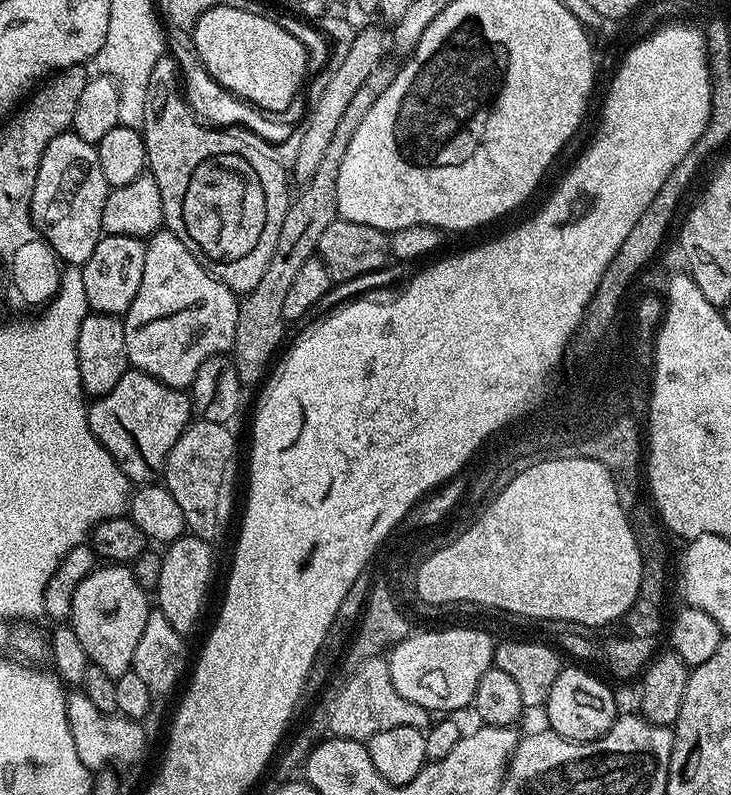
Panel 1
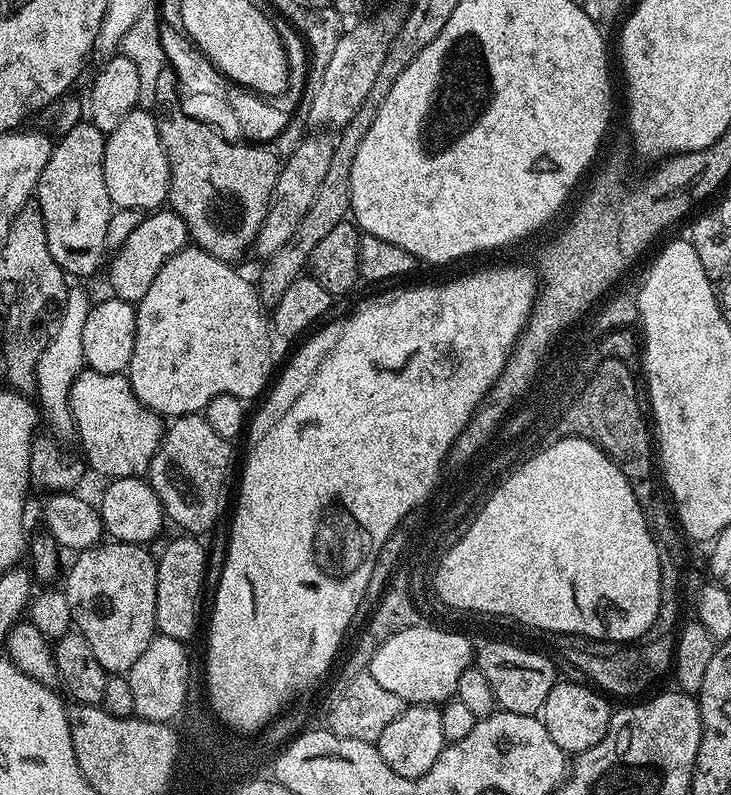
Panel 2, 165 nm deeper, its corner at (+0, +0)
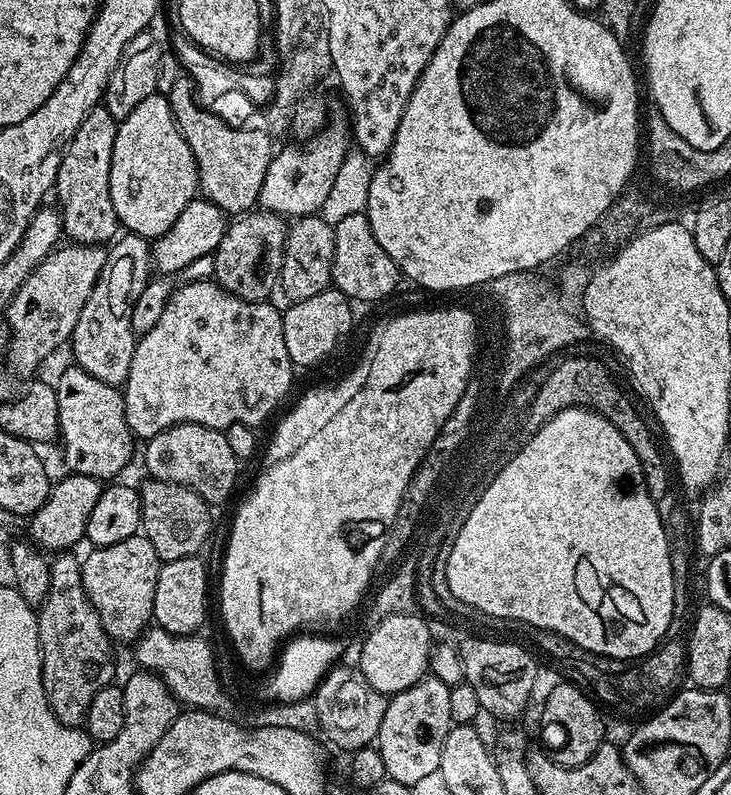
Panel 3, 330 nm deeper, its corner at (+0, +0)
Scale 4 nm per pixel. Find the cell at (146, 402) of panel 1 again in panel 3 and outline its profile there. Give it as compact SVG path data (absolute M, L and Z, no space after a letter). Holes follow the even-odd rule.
M69 366L54 380L54 387L58 398L59 443L64 444L67 471L78 476L92 476L101 482L119 477L116 475L131 462L137 444L126 422L123 391L75 366Z

